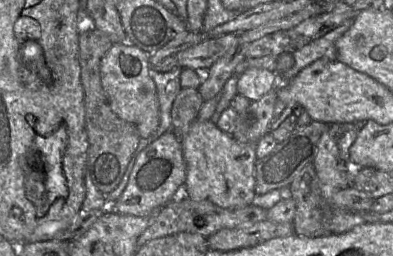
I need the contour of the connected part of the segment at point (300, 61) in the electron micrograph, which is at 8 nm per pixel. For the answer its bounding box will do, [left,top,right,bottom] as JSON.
[275,19,353,84]

